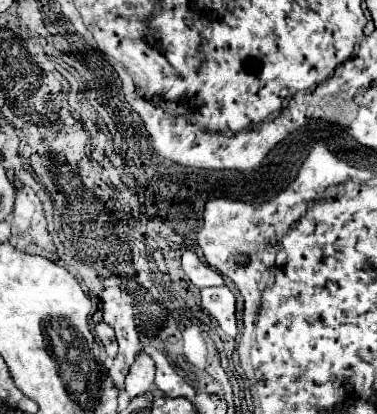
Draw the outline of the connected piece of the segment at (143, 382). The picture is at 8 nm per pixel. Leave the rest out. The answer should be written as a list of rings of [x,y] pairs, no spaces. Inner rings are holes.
[[[138,355],[136,363],[130,367],[128,375],[126,375],[126,383],[124,389],[128,393],[128,397],[138,397],[142,393],[146,393],[154,383],[154,363],[148,355]]]

